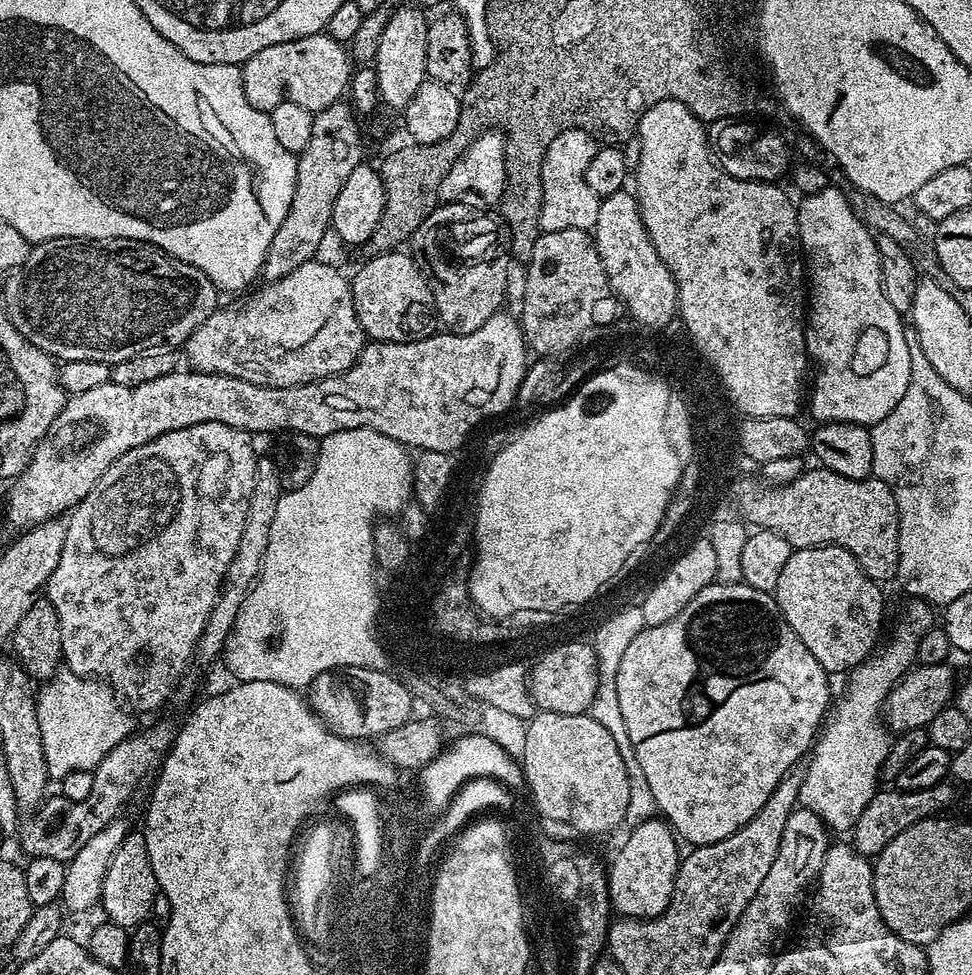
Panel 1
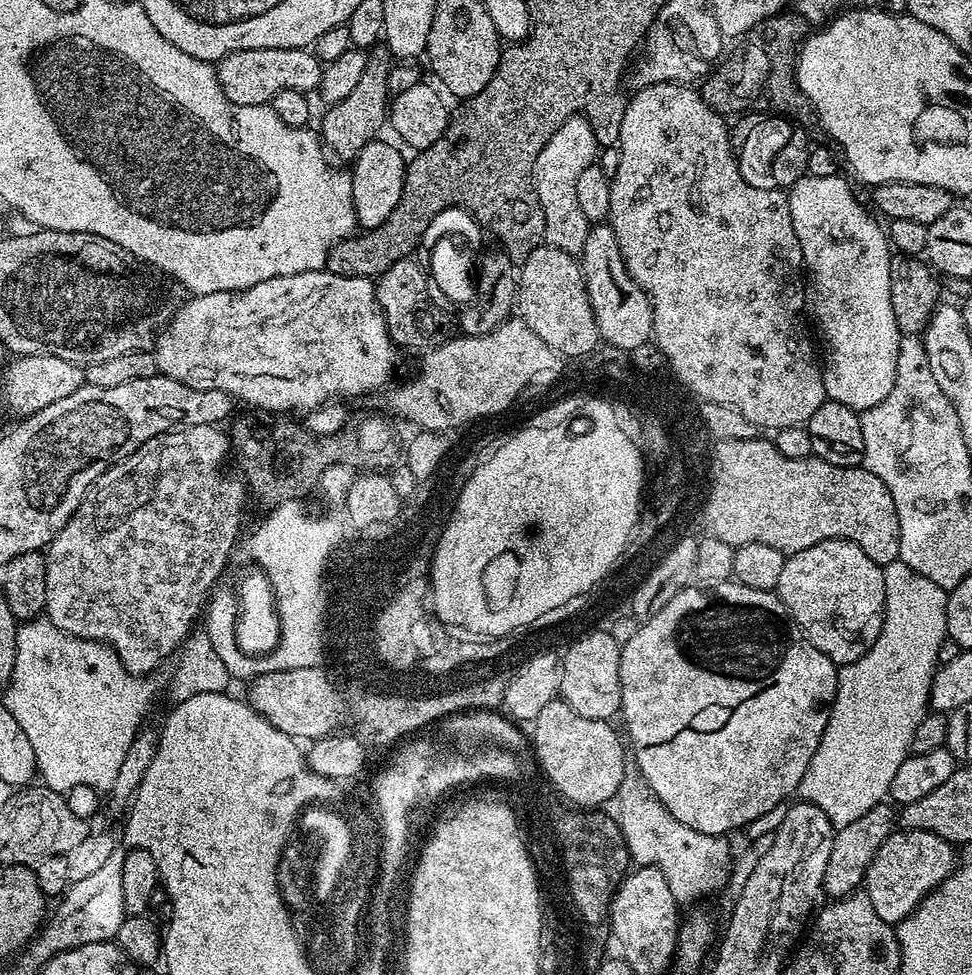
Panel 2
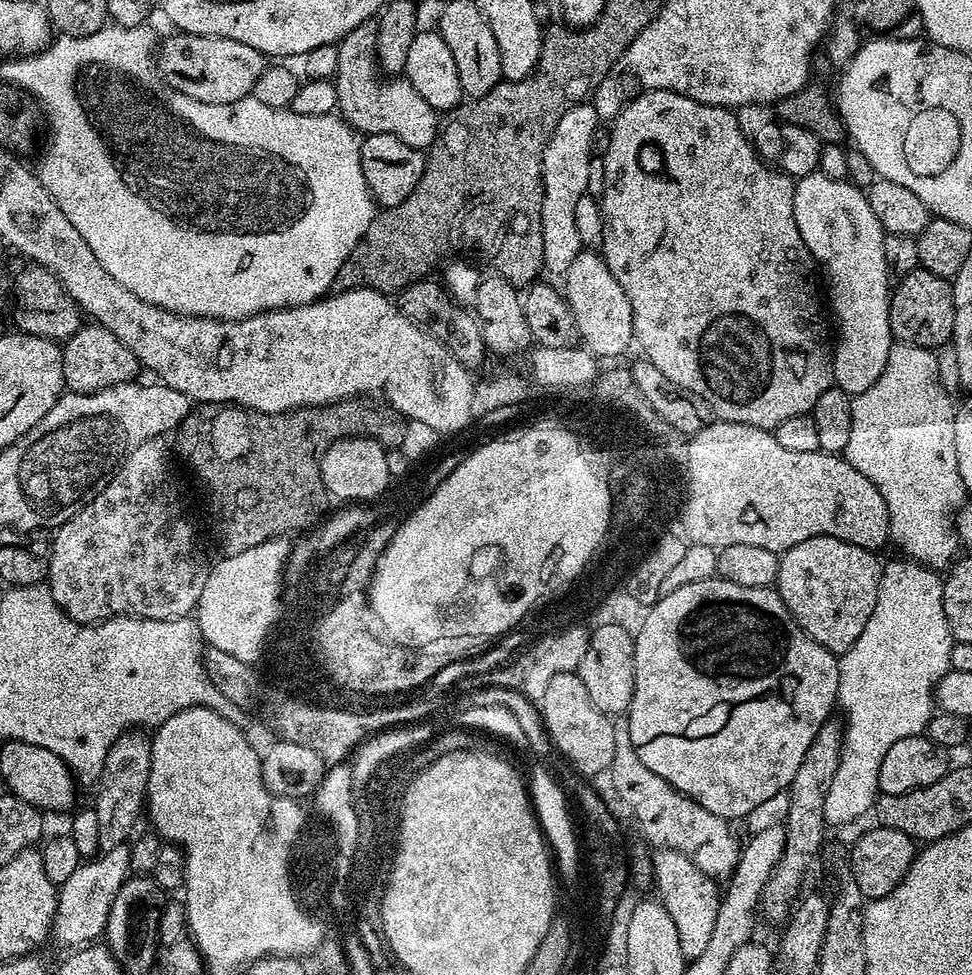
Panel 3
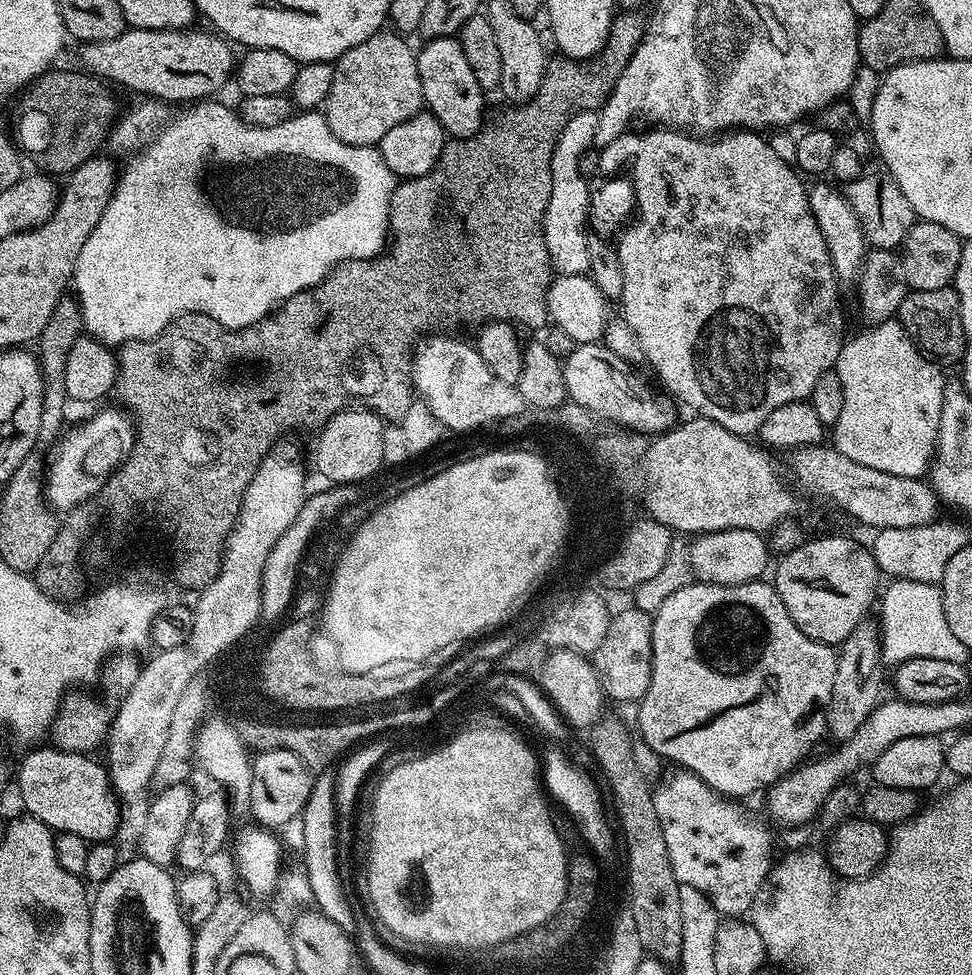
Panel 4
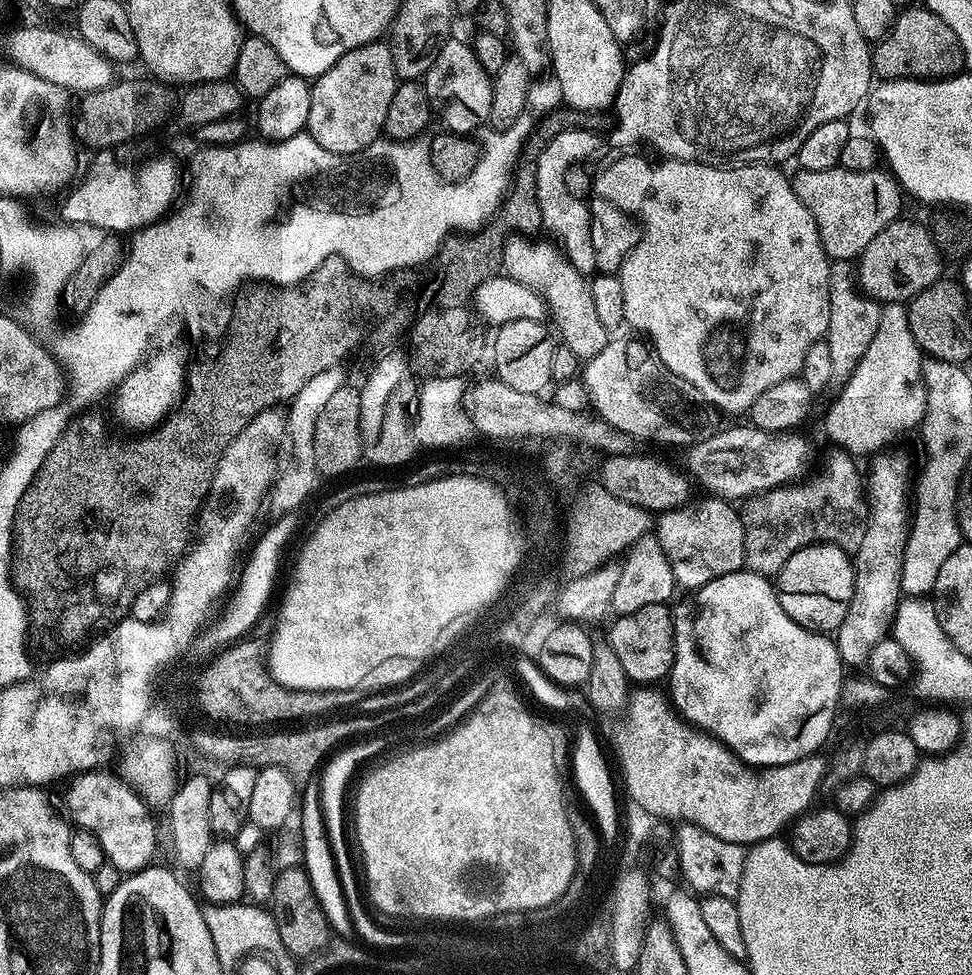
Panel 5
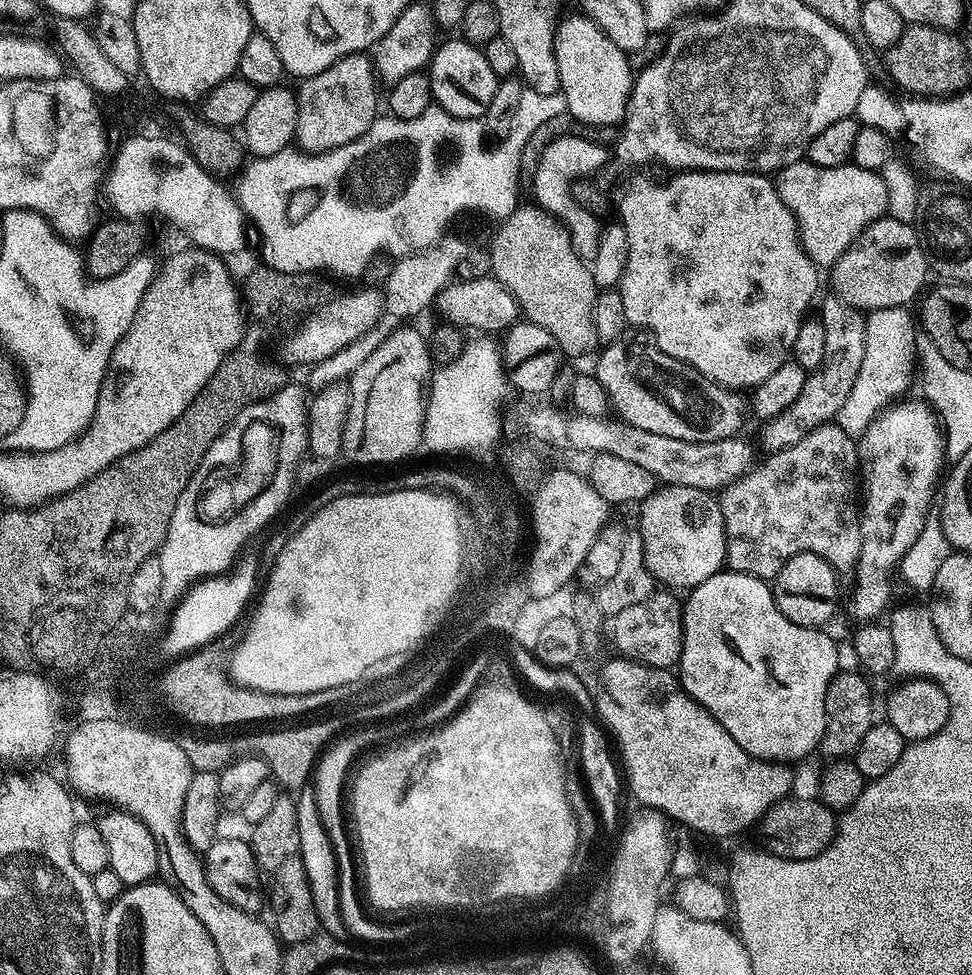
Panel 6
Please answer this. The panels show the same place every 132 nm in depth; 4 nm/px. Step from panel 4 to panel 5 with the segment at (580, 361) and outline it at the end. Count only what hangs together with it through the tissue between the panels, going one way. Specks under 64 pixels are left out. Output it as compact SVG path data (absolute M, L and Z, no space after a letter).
M624 338L609 339L608 344L614 348L612 352L606 351L604 356L594 354L582 368L582 383L588 391L591 407L593 409L596 407L594 409L595 415L606 421L610 426L617 428L619 432L625 432L633 441L653 440L656 444L688 446L688 434L684 434L682 430L668 424L664 418L660 418L656 412L652 412L642 400L638 400L638 396L634 396L628 390L628 386L622 378L624 376L624 366L620 368L620 364L618 364L618 360L624 362L622 348L620 348L620 346L624 346Z

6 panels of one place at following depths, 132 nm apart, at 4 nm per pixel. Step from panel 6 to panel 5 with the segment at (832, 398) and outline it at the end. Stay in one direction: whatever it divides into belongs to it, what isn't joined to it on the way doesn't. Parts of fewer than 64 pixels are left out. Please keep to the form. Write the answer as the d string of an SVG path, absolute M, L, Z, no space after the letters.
M832 260L830 266L830 326L826 343L830 350L830 362L834 362L834 370L841 377L847 378L856 369L862 354L866 354L870 342L874 342L874 334L878 334L878 322L882 322L881 309L881 301L873 299L862 291L857 273L854 271L853 261Z

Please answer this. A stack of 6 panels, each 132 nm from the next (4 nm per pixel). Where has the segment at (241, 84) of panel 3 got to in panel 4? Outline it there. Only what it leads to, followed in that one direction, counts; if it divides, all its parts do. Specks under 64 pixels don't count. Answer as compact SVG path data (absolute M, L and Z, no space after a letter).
M129 27L118 34L118 38L84 44L83 67L101 81L113 80L114 83L121 84L132 92L141 92L144 98L151 98L156 102L200 102L205 98L215 97L212 95L230 80L234 72L234 56L232 60L233 49L225 37L212 30L196 31Z

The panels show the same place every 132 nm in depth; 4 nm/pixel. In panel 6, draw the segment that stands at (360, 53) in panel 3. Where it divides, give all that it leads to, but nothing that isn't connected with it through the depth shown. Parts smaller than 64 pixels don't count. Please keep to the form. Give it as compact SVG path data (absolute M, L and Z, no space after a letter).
M367 55L343 56L326 70L301 79L299 84L296 92L298 122L294 140L305 153L319 154L346 146L378 118L378 80L374 75L374 65Z

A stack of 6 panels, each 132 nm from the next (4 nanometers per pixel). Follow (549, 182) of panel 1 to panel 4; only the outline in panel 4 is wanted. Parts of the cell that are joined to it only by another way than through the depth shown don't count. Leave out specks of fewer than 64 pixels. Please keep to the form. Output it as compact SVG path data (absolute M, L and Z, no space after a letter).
M595 111L574 114L574 118L566 122L552 155L552 189L544 215L544 237L553 269L562 276L583 276L590 266L590 258L586 251L589 237L586 233L586 225L589 223L589 181L580 173L580 159L587 148L593 147L594 130L597 126L598 118Z

